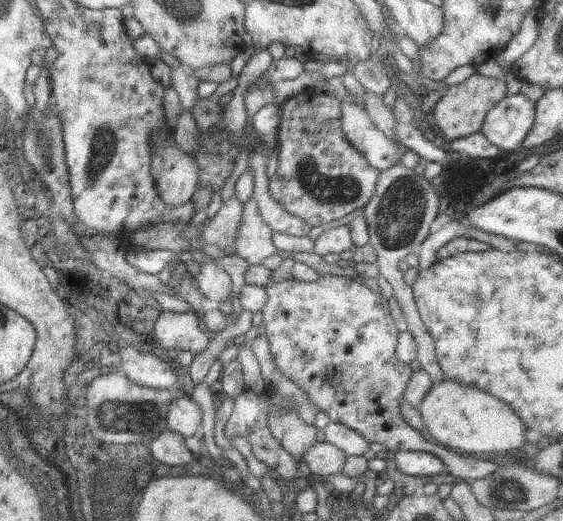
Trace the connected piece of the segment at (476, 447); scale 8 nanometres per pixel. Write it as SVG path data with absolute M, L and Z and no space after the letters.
M443 379L433 382L417 412L431 437L437 443L445 445L445 448L461 449L475 455L499 452L515 454L527 442L527 429L509 405L489 393L467 387L458 381Z

